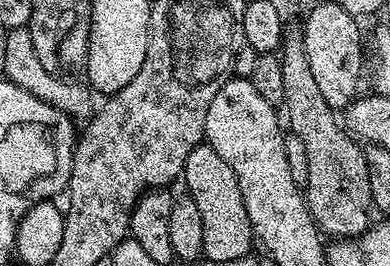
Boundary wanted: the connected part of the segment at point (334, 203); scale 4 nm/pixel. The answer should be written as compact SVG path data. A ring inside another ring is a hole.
M301 27L285 29L280 59L284 70L284 98L281 107L286 108L290 119L289 131L304 142L304 154L308 154L308 178L304 185L306 205L312 214L319 233L330 238L353 238L371 227L370 187L368 186L368 162L366 148L336 117L335 109L324 102L316 78L312 78L312 66L304 50Z

